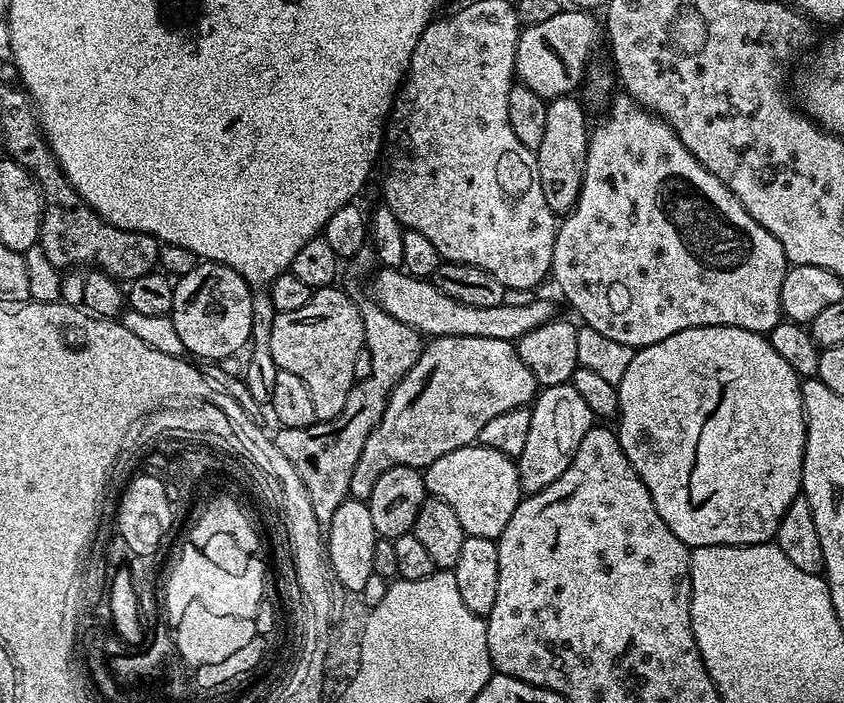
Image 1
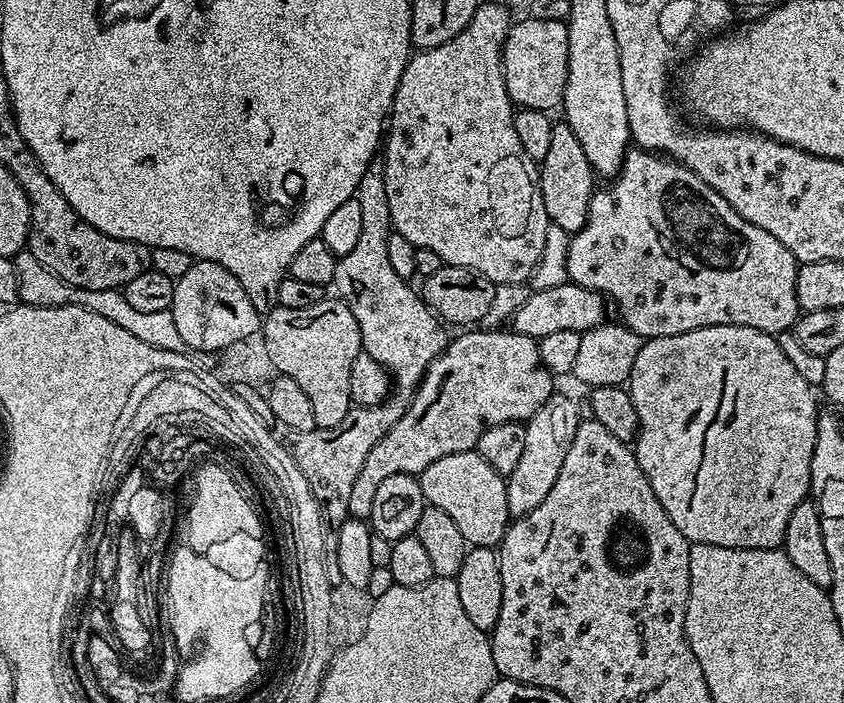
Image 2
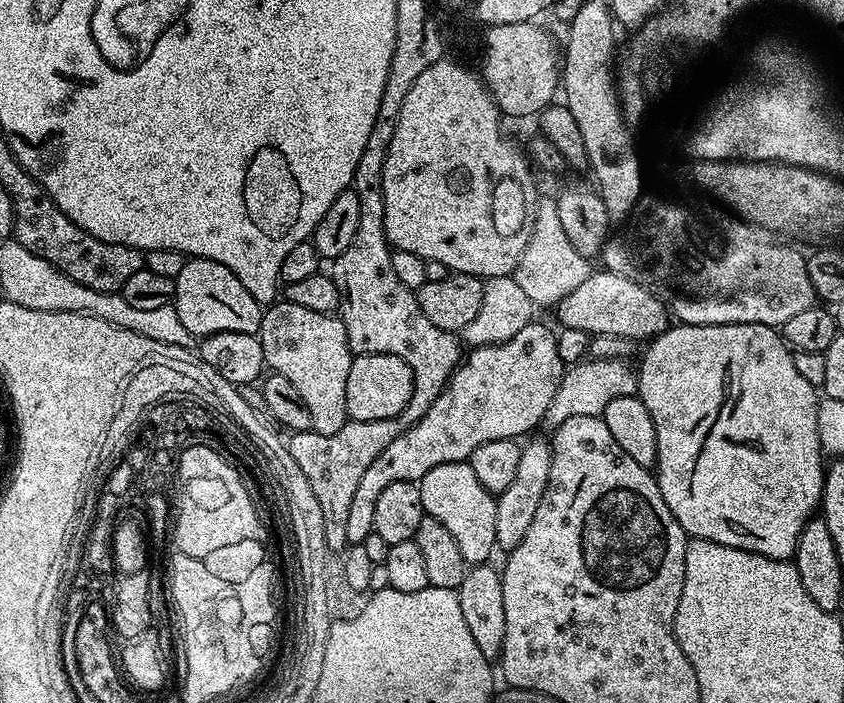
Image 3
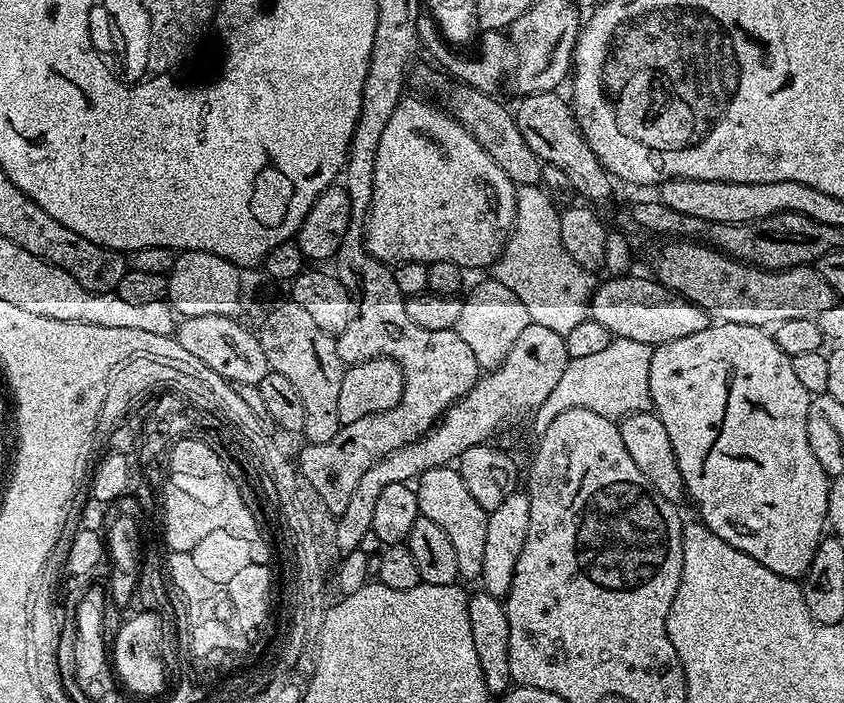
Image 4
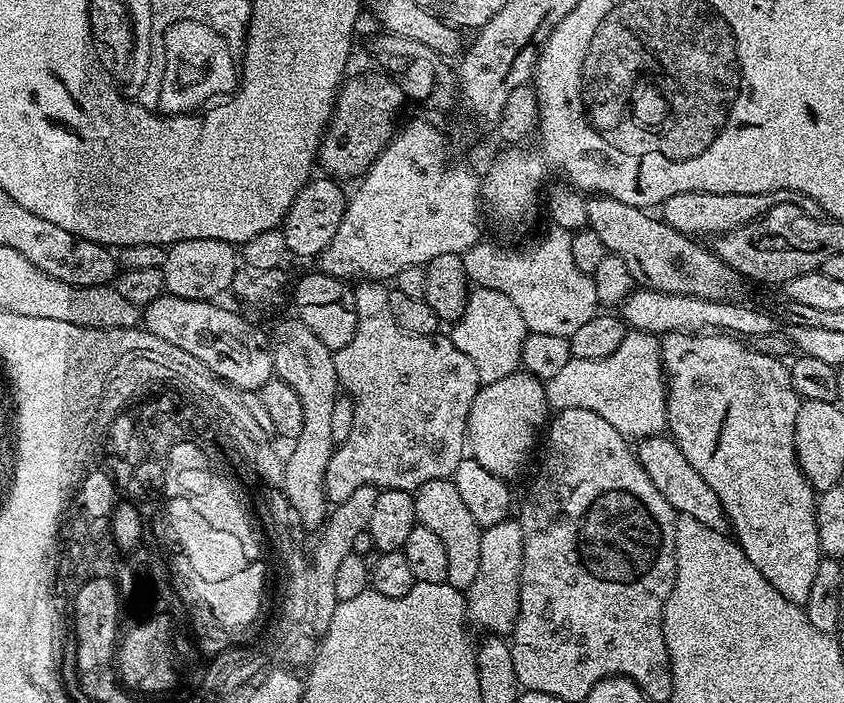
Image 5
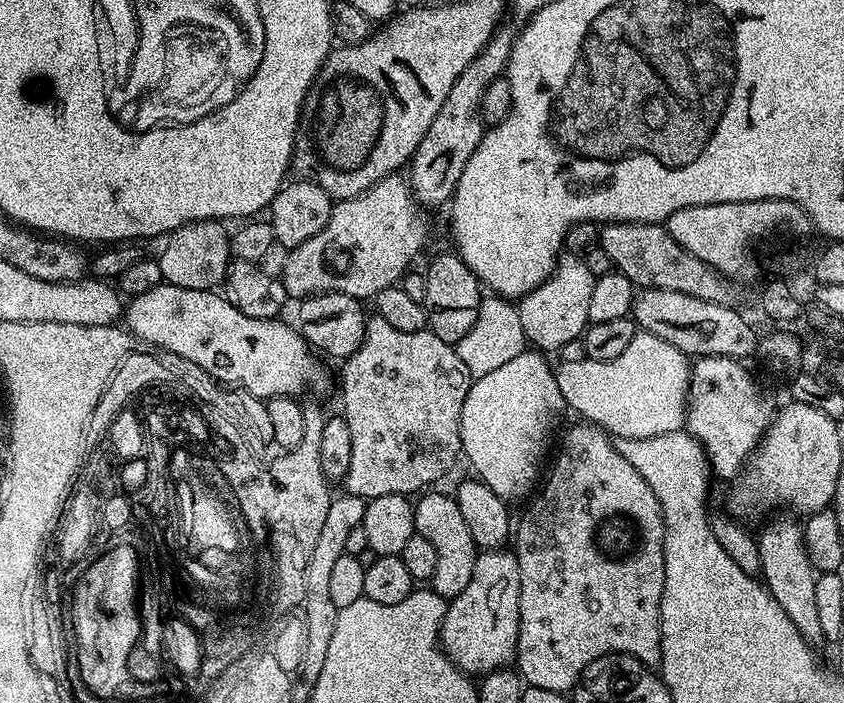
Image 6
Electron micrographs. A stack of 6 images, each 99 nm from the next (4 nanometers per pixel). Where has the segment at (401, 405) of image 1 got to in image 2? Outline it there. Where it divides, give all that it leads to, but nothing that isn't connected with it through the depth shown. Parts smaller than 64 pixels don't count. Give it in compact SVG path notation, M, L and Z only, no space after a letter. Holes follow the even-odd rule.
M464 330L460 337L449 339L444 352L430 362L406 414L394 422L394 427L382 437L382 442L374 445L374 450L366 454L358 478L354 478L354 487L350 493L349 517L367 521L372 515L374 494L379 484L393 474L416 476L424 472L430 462L446 458L446 454L471 452L478 438L490 430L490 426L502 426L502 422L526 422L554 394L554 377L540 357L540 345L537 340L526 334L511 330Z

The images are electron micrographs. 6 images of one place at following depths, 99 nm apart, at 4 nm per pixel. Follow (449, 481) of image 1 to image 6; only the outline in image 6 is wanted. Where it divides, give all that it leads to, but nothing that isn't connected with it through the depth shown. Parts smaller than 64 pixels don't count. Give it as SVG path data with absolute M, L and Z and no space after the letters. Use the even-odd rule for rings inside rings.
M428 490L423 493L414 504L414 522L416 523L416 535L421 536L422 538L426 538L433 544L434 550L438 554L438 562L436 564L436 569L434 569L434 574L432 575L430 581L431 591L437 592L438 595L444 597L445 600L449 601L454 599L458 594L462 594L462 590L466 590L466 586L470 586L470 578L474 578L474 562L476 561L478 555L478 549L476 543L474 542L474 538L470 538L470 530L466 526L466 518L462 518L462 510L458 510L458 502L456 501L455 495L449 494L448 496L444 492L432 492L436 490Z

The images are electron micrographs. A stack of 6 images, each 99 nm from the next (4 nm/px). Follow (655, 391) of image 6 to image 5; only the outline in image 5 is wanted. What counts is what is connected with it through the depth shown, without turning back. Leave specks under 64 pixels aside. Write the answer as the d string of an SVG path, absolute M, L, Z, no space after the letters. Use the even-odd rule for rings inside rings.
M629 330L626 338L622 338L622 346L610 358L568 360L558 374L546 381L544 393L549 409L594 410L594 414L606 418L626 438L661 435L668 422L664 361L660 358L659 339L650 332Z

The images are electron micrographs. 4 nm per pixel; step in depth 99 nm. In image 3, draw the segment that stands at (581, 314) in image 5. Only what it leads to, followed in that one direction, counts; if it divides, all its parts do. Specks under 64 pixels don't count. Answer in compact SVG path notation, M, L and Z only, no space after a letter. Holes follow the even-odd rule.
M555 199L535 201L534 215L530 220L528 241L522 250L522 256L518 258L518 264L514 273L515 280L522 286L523 293L530 298L533 306L548 304L554 306L562 302L581 282L593 272L594 268L589 257L582 256L570 246L566 234L562 231L562 225L558 222L558 210Z

